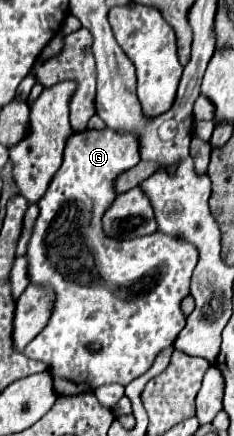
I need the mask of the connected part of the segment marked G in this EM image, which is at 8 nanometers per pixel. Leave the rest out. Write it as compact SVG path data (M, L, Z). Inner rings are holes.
M111 129L73 133L65 143L59 171L51 179L45 195L37 201L39 217L35 219L25 253L29 261L27 277L29 285L51 287L55 301L49 323L25 347L23 355L47 363L57 395L79 395L111 383L129 385L133 379L151 369L155 357L165 347L173 347L181 327L185 325L185 315L181 313L179 303L185 295L189 295L189 279L197 263L197 249L191 243L165 233L117 241L109 239L101 231L101 213L111 205L111 199L115 199L115 177L137 163L139 151L133 135L121 135ZM93 343L99 345L97 351L89 347Z

